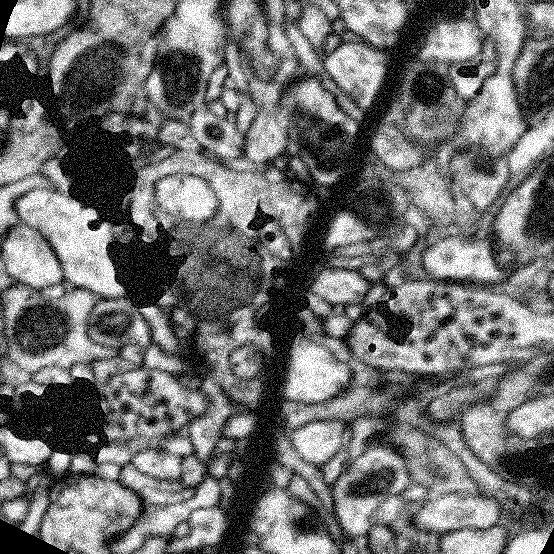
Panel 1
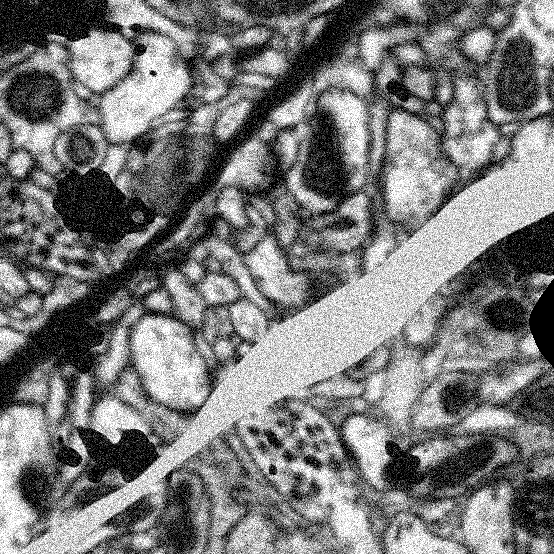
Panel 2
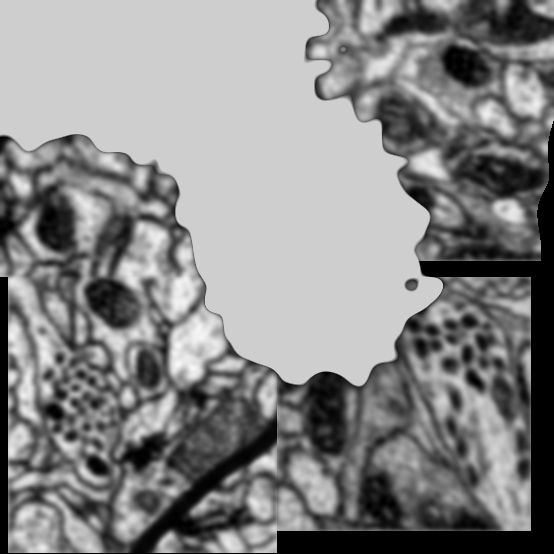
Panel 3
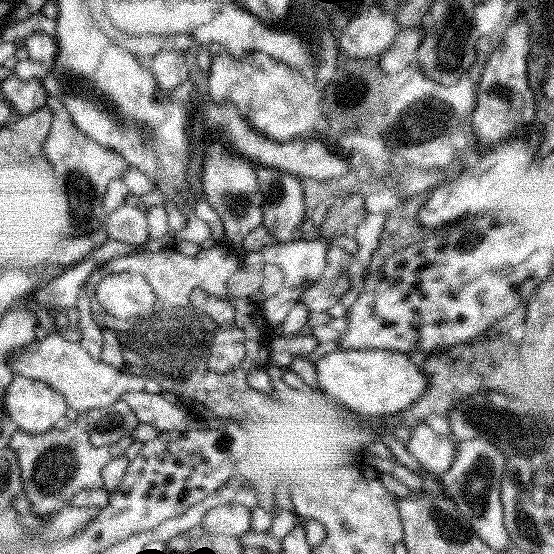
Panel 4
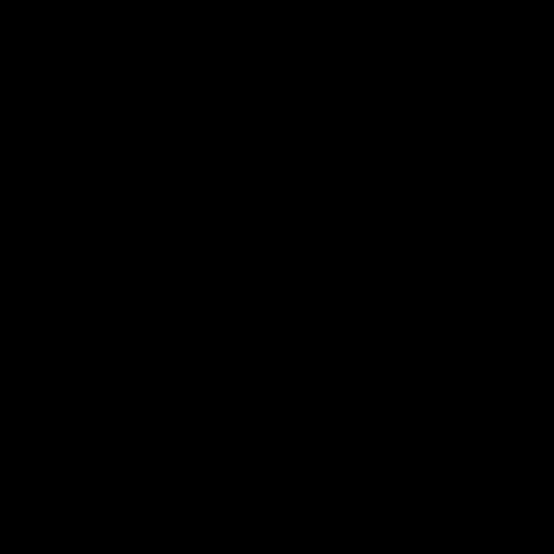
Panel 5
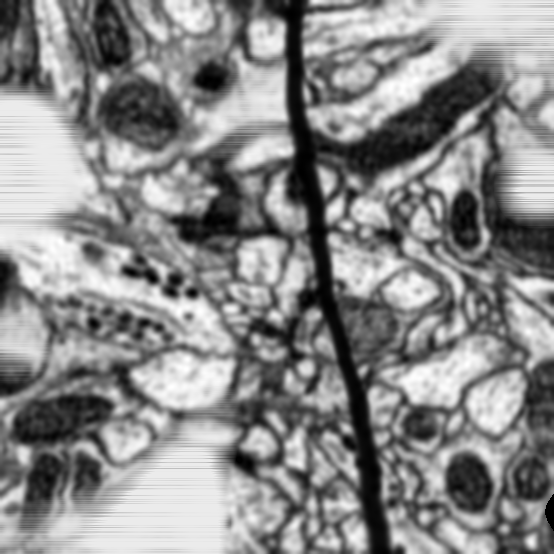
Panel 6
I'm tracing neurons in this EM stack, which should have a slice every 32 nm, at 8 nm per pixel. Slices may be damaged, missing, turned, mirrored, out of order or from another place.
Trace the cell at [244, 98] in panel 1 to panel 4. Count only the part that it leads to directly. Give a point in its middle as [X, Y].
[157, 218]

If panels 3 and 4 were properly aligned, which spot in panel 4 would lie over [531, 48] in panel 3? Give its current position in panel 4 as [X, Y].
[320, 30]

